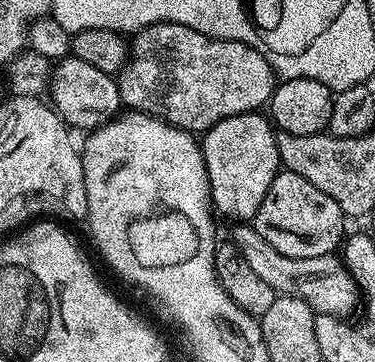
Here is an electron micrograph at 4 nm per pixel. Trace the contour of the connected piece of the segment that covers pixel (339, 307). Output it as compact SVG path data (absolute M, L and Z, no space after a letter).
M241 222L231 236L232 243L236 244L243 254L251 270L255 270L258 278L263 278L267 286L282 296L294 296L307 302L314 313L322 316L348 317L348 312L359 304L359 289L353 275L346 268L344 259L340 255L330 254L319 258L287 258L287 254L279 254L259 230L255 230L252 223Z

